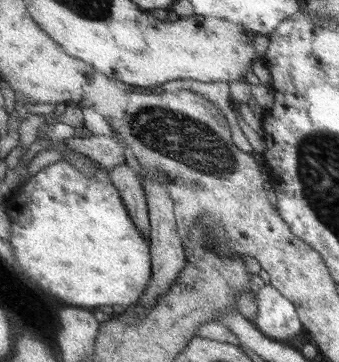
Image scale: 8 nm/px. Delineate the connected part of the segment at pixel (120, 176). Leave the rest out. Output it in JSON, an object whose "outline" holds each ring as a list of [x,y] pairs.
{"outline":[[[121,164],[107,171],[111,181],[120,191],[126,207],[140,231],[149,238],[151,235],[150,217],[146,193],[137,179],[135,172],[127,165]]]}

